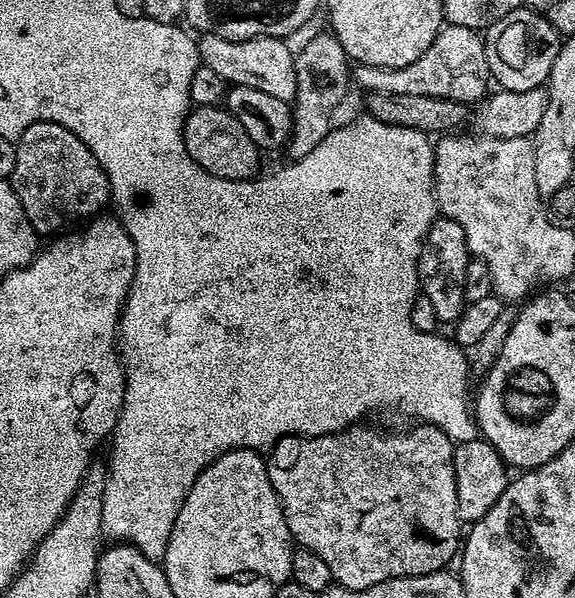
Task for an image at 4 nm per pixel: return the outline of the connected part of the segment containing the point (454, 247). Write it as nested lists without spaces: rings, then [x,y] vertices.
[[[436,219],[423,241],[423,251],[419,257],[419,286],[422,295],[433,302],[433,310],[437,310],[440,322],[454,322],[463,313],[467,300],[468,259],[465,230],[461,230],[461,226],[457,226],[457,222],[452,220]]]

